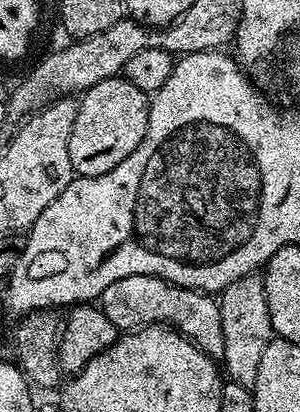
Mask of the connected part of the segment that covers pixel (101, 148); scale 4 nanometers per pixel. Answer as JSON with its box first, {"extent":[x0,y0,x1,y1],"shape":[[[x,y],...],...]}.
{"extent":[68,77,151,176],"shape":[[[124,77],[105,79],[81,92],[77,100],[76,121],[72,125],[72,133],[68,141],[68,157],[72,157],[72,165],[79,176],[108,173],[116,169],[116,165],[120,165],[120,161],[124,161],[124,157],[128,157],[132,149],[141,145],[144,141],[144,133],[148,129],[150,100],[151,96],[147,92],[136,89],[136,85],[132,85]]]}

